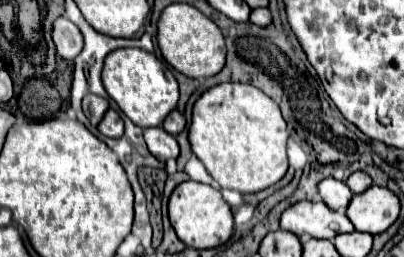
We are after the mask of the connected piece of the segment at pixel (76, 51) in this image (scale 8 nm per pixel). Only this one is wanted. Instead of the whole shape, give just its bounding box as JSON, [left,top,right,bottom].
[52,17,84,59]

